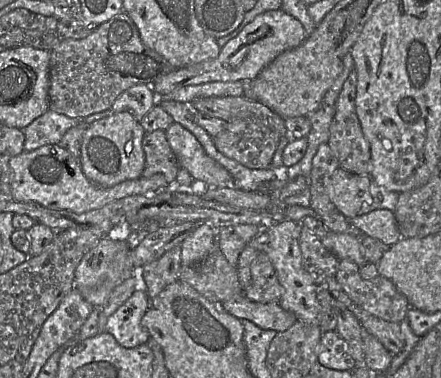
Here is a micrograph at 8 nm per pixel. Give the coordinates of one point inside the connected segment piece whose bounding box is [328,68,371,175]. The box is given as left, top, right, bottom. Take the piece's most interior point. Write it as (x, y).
(346, 140)

